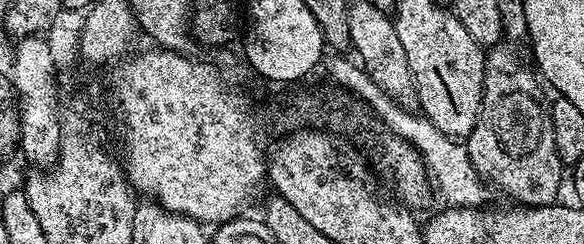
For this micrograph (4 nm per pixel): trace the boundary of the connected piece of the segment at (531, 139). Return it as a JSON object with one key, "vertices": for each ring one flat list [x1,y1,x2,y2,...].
{"vertices":[[509,47,490,48,485,55,481,110,467,138,469,158,482,182,502,189,517,200,514,202,525,207,556,205,561,193,563,166,559,151,555,151,551,115,547,105,541,102,541,89,534,70,529,70,505,48]]}

